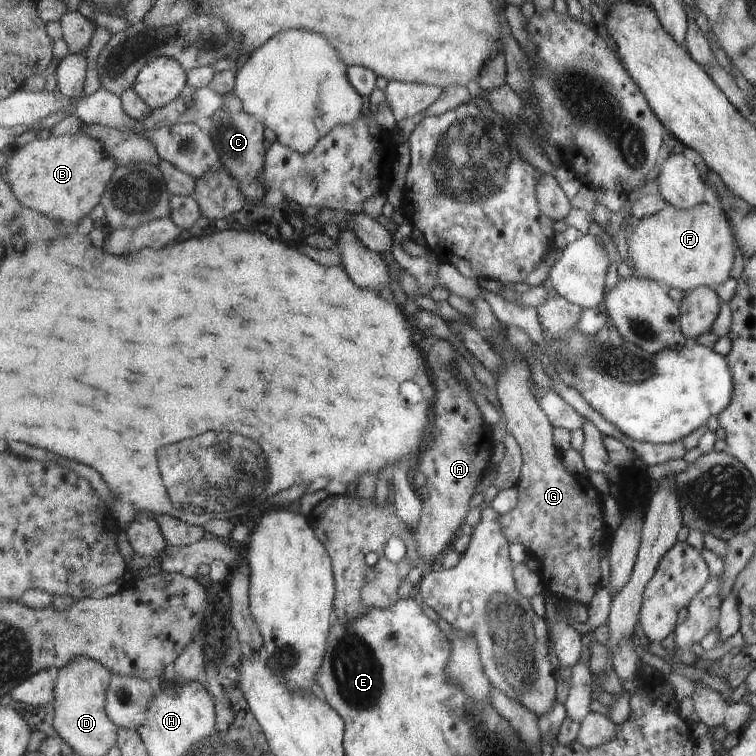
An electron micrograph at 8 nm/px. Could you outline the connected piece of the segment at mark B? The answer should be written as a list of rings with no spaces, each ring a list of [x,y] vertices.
[[[82,129],[70,136],[50,136],[48,139],[37,139],[16,149],[7,164],[8,180],[16,197],[26,207],[42,212],[51,220],[68,224],[78,224],[82,218],[103,200],[108,184],[112,181],[117,161],[108,155],[105,147],[94,138],[87,136]]]

